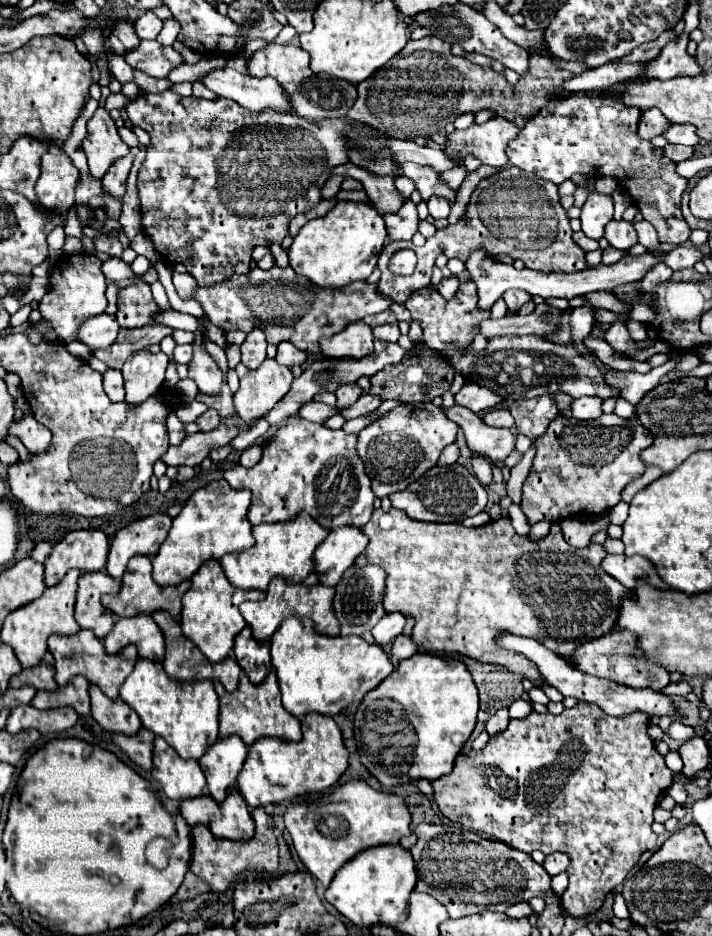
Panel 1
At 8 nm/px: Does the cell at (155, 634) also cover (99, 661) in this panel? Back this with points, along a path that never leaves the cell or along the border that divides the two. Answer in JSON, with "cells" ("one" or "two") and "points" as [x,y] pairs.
{"cells":"two","points":[[103,640],[107,654],[115,655],[116,653],[120,653],[120,651],[122,651],[122,649],[125,649],[128,645],[135,645],[139,658]]}

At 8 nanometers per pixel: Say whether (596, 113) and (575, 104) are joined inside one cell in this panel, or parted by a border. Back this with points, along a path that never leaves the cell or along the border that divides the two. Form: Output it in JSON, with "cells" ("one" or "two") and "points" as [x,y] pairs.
{"cells":"one","points":[[587,105]]}

